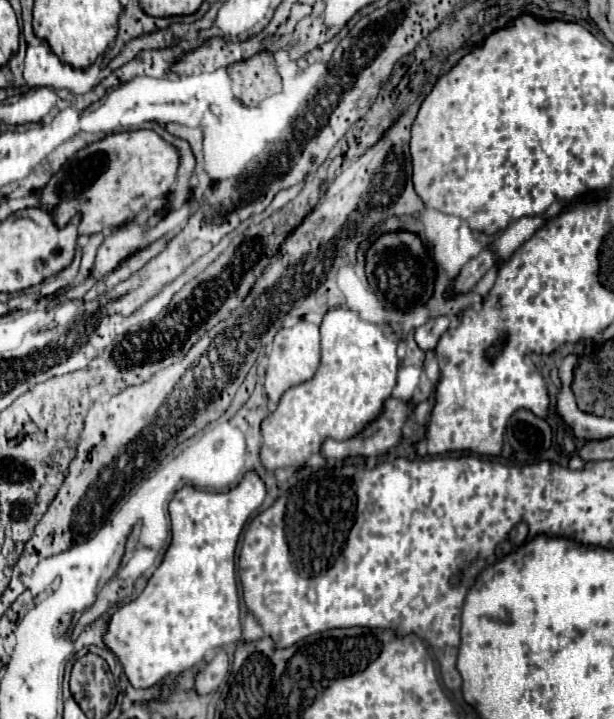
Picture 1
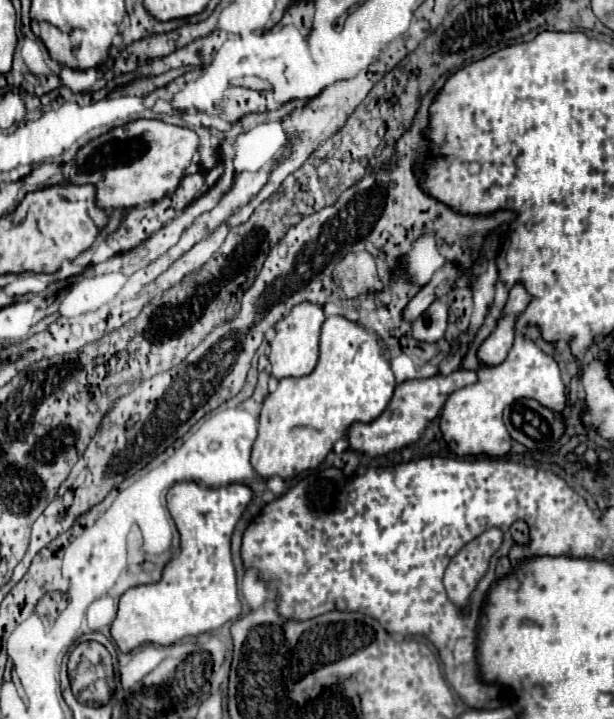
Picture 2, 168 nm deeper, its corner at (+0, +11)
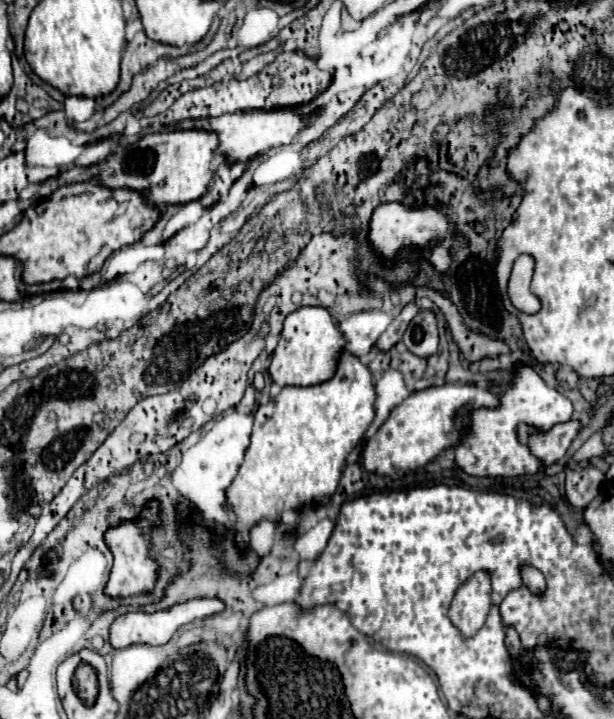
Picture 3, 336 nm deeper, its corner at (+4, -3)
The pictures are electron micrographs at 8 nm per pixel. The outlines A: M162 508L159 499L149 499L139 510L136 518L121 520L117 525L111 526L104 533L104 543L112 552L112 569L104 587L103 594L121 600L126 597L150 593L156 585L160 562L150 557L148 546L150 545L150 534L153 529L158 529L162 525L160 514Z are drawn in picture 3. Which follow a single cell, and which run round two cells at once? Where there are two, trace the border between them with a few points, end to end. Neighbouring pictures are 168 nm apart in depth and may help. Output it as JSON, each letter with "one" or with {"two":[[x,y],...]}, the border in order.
{"A":"one"}

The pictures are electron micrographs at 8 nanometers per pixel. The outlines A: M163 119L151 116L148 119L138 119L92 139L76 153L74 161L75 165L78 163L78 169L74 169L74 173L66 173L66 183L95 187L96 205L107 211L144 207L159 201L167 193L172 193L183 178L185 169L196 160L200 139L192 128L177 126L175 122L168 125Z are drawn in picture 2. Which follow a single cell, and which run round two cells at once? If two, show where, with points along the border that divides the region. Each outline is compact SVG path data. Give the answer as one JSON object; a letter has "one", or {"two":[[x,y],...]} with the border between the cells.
{"A":"one"}

